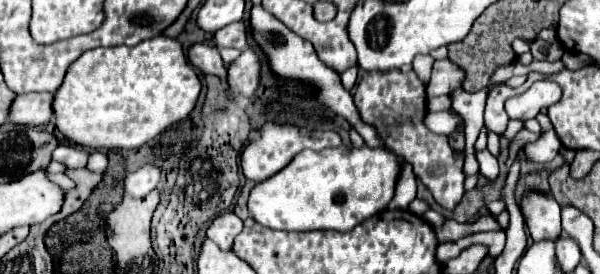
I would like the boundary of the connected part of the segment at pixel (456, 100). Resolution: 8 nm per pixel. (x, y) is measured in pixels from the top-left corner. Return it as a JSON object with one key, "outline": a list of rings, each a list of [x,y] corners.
{"outline":[[[486,88],[476,92],[476,94],[470,94],[466,90],[454,90],[454,92],[450,92],[450,98],[452,98],[452,110],[462,116],[464,126],[466,126],[464,128],[465,160],[463,172],[468,177],[479,172],[474,142],[476,142],[482,126],[484,126],[482,112],[484,112],[484,104],[486,104]]]}

